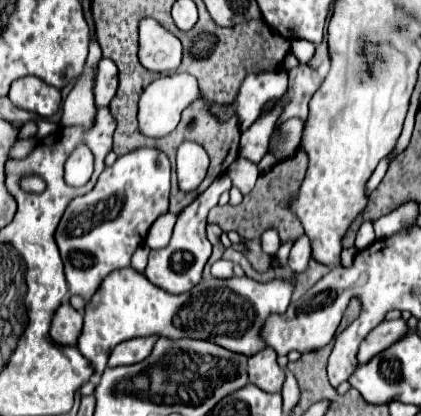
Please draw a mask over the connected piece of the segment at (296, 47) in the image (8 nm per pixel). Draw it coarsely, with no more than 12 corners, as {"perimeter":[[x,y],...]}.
{"perimeter":[[293,39],[291,53],[299,63],[311,61],[315,45],[309,41]]}

